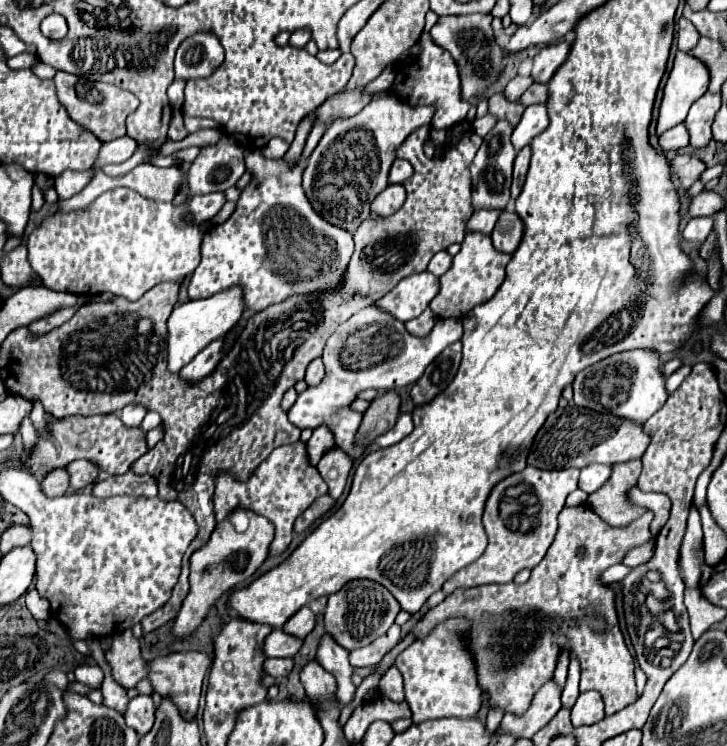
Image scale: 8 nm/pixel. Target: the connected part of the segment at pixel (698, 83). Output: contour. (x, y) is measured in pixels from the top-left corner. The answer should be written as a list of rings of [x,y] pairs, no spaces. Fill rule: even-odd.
[[[677,52],[659,108],[657,134],[663,134],[665,130],[681,124],[687,118],[691,104],[707,92],[707,86],[707,66],[687,52]]]

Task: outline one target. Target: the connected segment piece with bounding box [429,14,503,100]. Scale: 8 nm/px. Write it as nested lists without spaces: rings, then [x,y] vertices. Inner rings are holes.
[[[471,14],[471,16],[443,16],[439,22],[431,28],[431,38],[437,46],[445,48],[461,74],[461,88],[463,88],[463,98],[469,100],[473,94],[481,94],[487,90],[499,76],[501,70],[501,60],[503,60],[503,50],[493,38],[491,30],[491,14]]]

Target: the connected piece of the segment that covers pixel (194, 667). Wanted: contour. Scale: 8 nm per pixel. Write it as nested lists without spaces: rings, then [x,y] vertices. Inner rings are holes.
[[[173,652],[173,654],[167,654],[167,656],[159,656],[155,660],[149,662],[149,680],[155,688],[157,694],[161,694],[163,698],[169,698],[181,712],[181,716],[191,722],[197,714],[197,706],[199,706],[199,696],[201,696],[201,682],[203,682],[203,676],[207,672],[207,666],[211,664],[211,658],[201,654],[201,652],[187,652],[187,654],[181,654],[181,652]]]

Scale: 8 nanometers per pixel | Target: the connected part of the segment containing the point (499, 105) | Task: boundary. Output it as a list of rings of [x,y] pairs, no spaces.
[[[497,92],[497,94],[493,94],[493,96],[489,98],[489,112],[495,114],[499,120],[501,120],[501,118],[509,118],[509,122],[511,122],[513,126],[519,124],[523,110],[525,110],[525,106],[523,106],[521,102],[511,102],[511,100],[507,100],[503,92]]]

